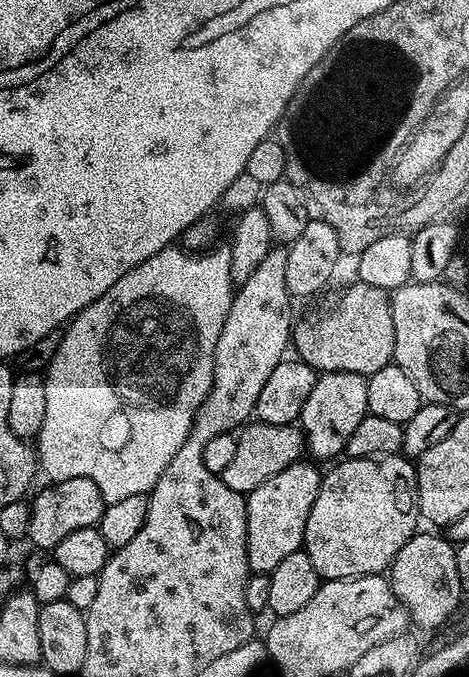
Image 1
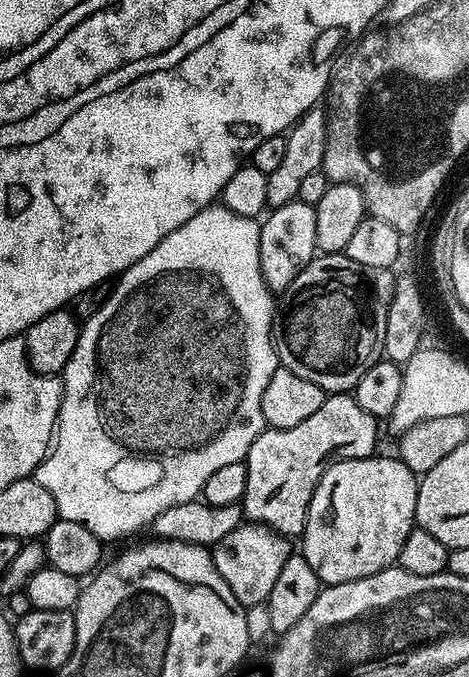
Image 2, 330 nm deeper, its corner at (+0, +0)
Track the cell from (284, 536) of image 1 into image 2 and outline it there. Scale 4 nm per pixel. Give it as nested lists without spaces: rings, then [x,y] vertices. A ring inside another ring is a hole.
[[[242,522],[211,549],[212,561],[222,582],[230,586],[230,594],[238,598],[244,609],[267,601],[270,590],[274,590],[274,582],[278,579],[282,566],[286,566],[286,558],[290,555],[288,544],[289,541],[285,537],[263,525]]]

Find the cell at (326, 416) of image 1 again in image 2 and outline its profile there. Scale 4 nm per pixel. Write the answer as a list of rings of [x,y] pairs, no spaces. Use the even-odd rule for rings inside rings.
[[[325,395],[322,406],[289,428],[268,428],[250,446],[242,512],[251,523],[263,525],[285,538],[303,537],[310,498],[330,465],[373,455],[377,417],[358,406],[355,395]]]

